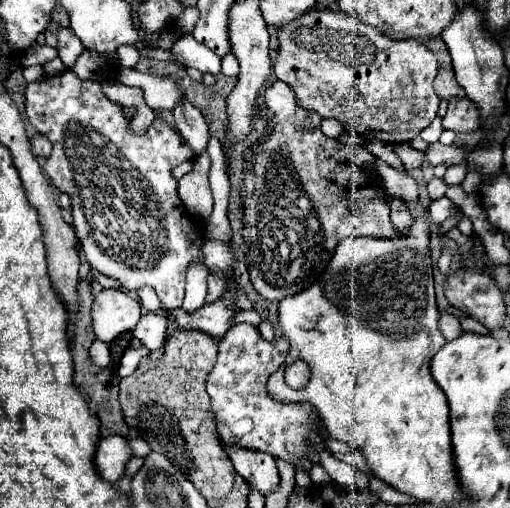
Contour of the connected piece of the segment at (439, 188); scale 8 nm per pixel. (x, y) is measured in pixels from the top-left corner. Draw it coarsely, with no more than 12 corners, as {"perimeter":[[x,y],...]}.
{"perimeter":[[442,178],[428,182],[428,194],[432,200],[446,194],[446,182]]}

